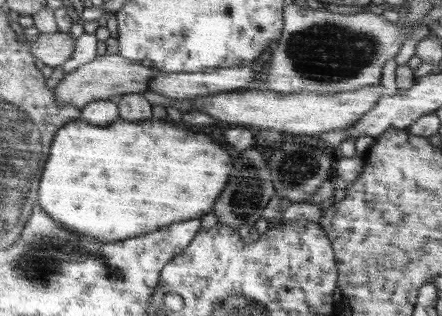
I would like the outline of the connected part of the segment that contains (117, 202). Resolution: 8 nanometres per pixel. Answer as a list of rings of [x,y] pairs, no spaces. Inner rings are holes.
[[[117,118],[108,126],[98,126],[83,119],[67,122],[65,126],[58,130],[51,146],[50,161],[47,163],[46,171],[43,171],[42,174],[43,181],[41,183],[43,183],[43,187],[40,186],[38,190],[38,206],[41,205],[43,211],[47,211],[53,219],[57,219],[63,227],[67,227],[71,231],[77,231],[81,235],[89,235],[89,237],[101,239],[101,241],[117,241],[117,239],[121,241],[121,239],[127,240],[134,236],[151,234],[151,231],[155,232],[161,227],[165,228],[167,225],[171,225],[171,223],[203,217],[210,213],[211,209],[214,208],[213,203],[217,201],[221,191],[226,189],[225,185],[227,185],[227,179],[229,179],[229,171],[233,167],[231,157],[229,157],[229,153],[221,145],[213,143],[207,135],[189,133],[189,131],[185,131],[181,127],[175,127],[173,123],[169,125],[169,123],[171,123],[169,120],[132,122],[121,118]]]

